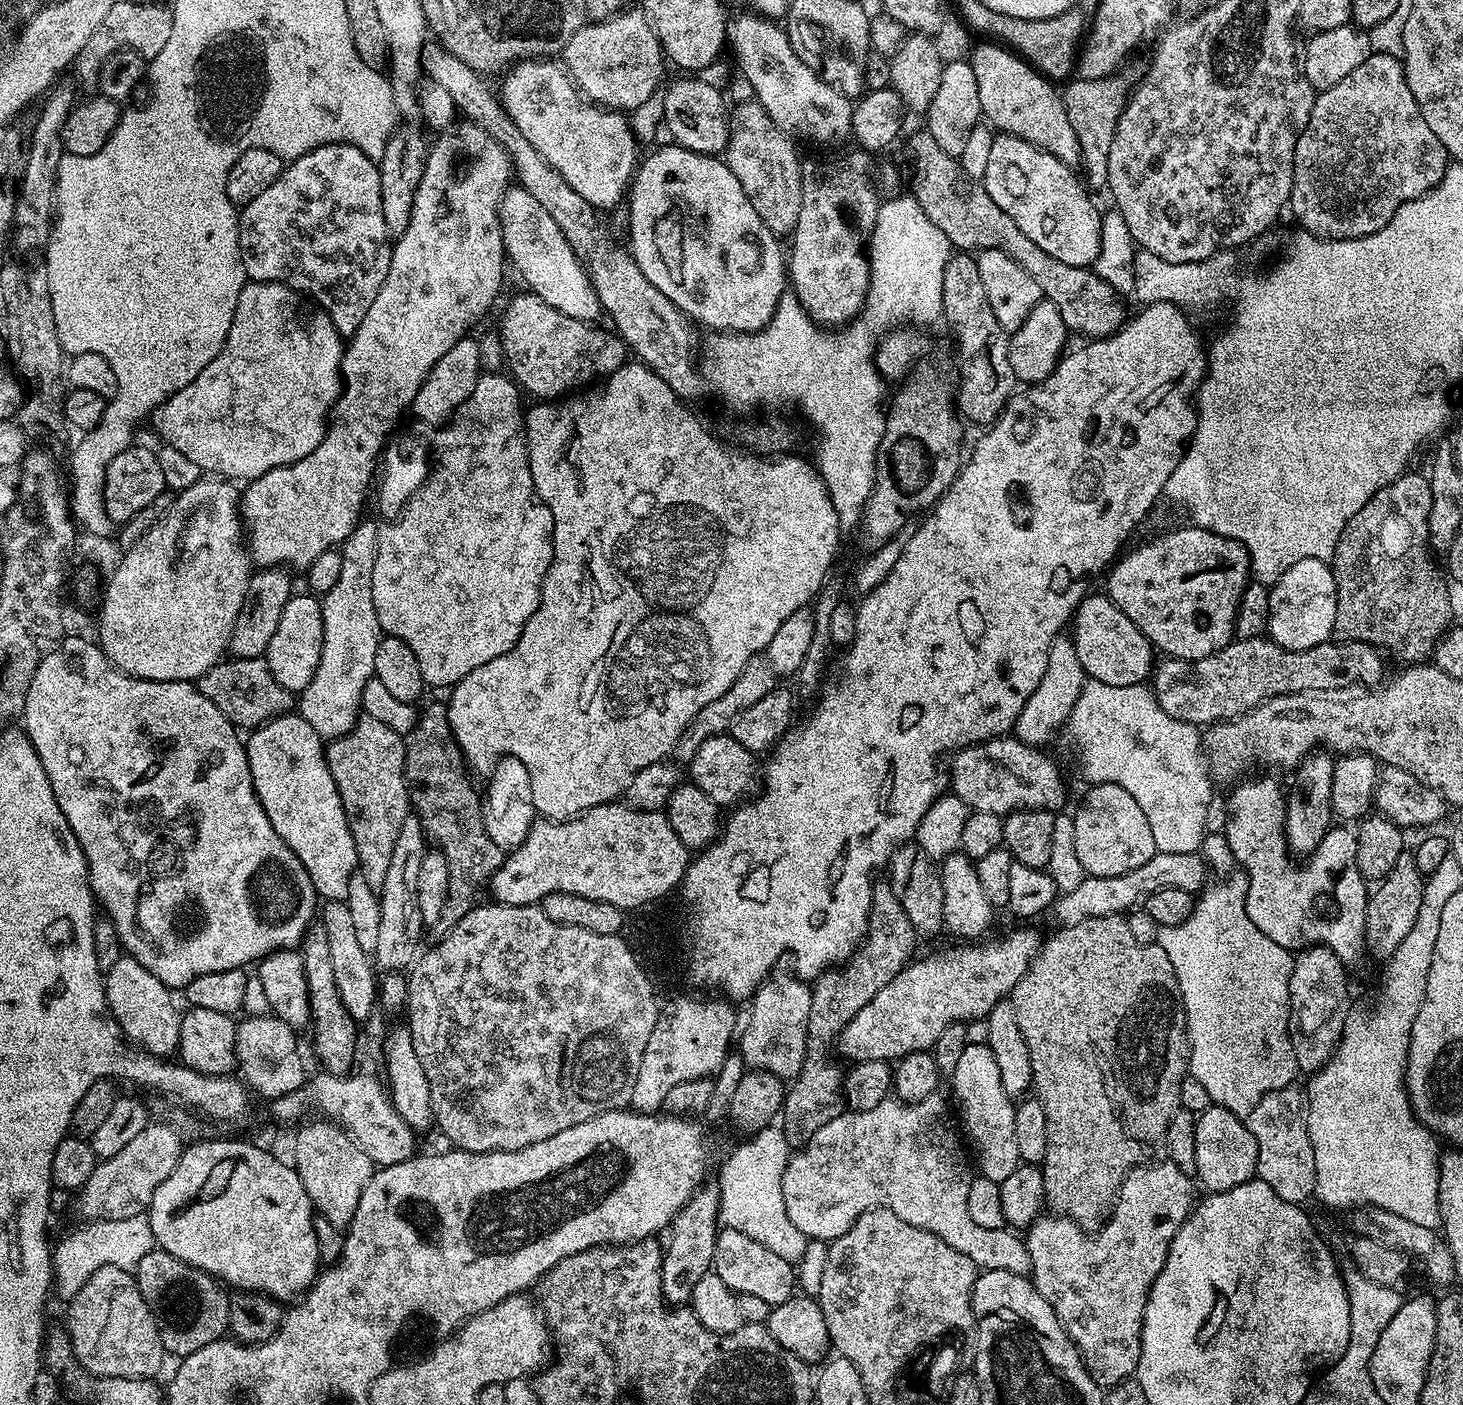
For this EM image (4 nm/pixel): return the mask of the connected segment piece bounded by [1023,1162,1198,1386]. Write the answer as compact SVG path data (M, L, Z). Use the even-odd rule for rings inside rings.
M1153 1162L1147 1166L1133 1168L1125 1176L1120 1184L1120 1191L1117 1192L1116 1199L1104 1223L1095 1229L1095 1231L1091 1232L1081 1228L1080 1225L1075 1224L1073 1220L1069 1220L1066 1216L1041 1214L1026 1229L1026 1235L1023 1237L1026 1250L1030 1254L1030 1266L1032 1267L1030 1279L1032 1285L1038 1290L1038 1294L1042 1294L1042 1298L1046 1298L1046 1302L1050 1302L1050 1306L1054 1306L1054 1314L1058 1314L1062 1326L1068 1331L1068 1336L1075 1342L1076 1349L1080 1351L1080 1356L1084 1359L1084 1364L1087 1366L1088 1372L1096 1379L1096 1383L1101 1386L1121 1384L1135 1373L1138 1362L1140 1361L1140 1351L1142 1350L1142 1322L1146 1314L1148 1295L1154 1286L1154 1282L1158 1278L1158 1274L1162 1270L1162 1266L1166 1262L1166 1254L1170 1250L1170 1242L1174 1242L1174 1234L1178 1234L1178 1230L1185 1224L1188 1217L1191 1216L1192 1209L1198 1200L1198 1195L1196 1196L1195 1190L1192 1189L1194 1180L1189 1173L1178 1170L1178 1166L1174 1166L1170 1162L1160 1163Z

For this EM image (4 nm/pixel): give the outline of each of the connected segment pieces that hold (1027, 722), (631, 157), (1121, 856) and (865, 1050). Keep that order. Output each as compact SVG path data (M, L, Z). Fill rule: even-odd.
M1066 636L1057 637L1051 644L1050 657L1047 659L1042 681L1027 699L1022 713L1016 719L1013 728L1016 739L1032 747L1045 747L1044 744L1053 736L1059 726L1061 729L1061 726L1067 721L1074 702L1081 694L1081 686L1083 686L1085 679L1081 662L1078 661L1077 652L1073 648L1071 639Z
M552 58L521 60L507 69L502 79L504 85L498 88L501 104L544 161L593 209L612 208L619 200L621 203L638 167L638 141L629 117L585 98L567 71Z
M1097 784L1087 790L1088 794L1073 815L1074 848L1085 875L1114 877L1148 862L1157 852L1154 834L1134 796L1117 784Z
M1028 926L1016 936L1008 936L1004 940L994 944L982 944L978 948L964 946L956 956L930 956L926 960L913 959L908 967L896 975L850 1022L841 1030L835 1041L836 1048L848 1059L848 1062L859 1062L862 1060L887 1060L895 1062L901 1060L911 1052L927 1052L935 1046L935 1040L942 1030L951 1024L961 1022L976 1022L987 1017L988 1011L1005 999L1014 990L1014 986L1026 974L1028 963L1034 959L1040 951L1042 936L1031 932Z

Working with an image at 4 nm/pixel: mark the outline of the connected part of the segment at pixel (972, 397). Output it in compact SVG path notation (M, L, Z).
M960 250L946 262L946 274L942 274L942 298L942 316L952 327L952 336L956 339L956 364L960 367L960 392L958 388L954 403L959 415L969 425L991 426L1007 408L1017 391L1018 381L1008 357L1009 333L998 326L998 318L994 318L990 298L986 298L986 286L982 286L982 277L978 274L975 255Z

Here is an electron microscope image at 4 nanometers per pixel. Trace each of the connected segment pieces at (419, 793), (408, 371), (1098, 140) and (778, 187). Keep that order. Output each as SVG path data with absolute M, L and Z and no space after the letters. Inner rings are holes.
M447 703L428 704L416 717L416 724L404 737L404 778L408 783L408 798L415 815L420 817L424 834L429 841L446 858L446 866L450 866L450 886L446 906L442 910L442 918L438 918L435 927L447 930L455 926L470 910L477 907L480 896L480 884L487 885L502 864L505 853L498 846L494 846L490 834L486 834L484 809L481 797L476 796L472 784L468 781L470 775L466 761L460 755L460 747L456 744L454 734L450 730Z
M457 122L451 128L441 131L436 141L431 141L426 158L426 166L422 170L422 182L418 182L418 190L414 194L414 210L410 214L410 226L401 236L395 237L392 245L392 257L390 258L390 270L386 274L386 282L382 282L382 290L378 290L378 298L374 298L374 303L370 305L370 310L366 310L366 318L362 318L358 330L347 341L344 357L340 359L340 374L342 377L342 391L340 397L336 400L330 413L328 428L324 431L322 442L306 458L302 458L293 464L287 464L281 468L270 470L262 474L258 479L251 481L248 488L243 489L240 496L240 519L246 525L246 551L253 565L260 568L274 568L283 566L285 569L300 568L306 570L318 554L326 550L336 548L344 543L344 539L356 529L357 524L362 519L360 507L364 504L364 495L368 492L368 483L372 480L372 471L377 471L378 457L385 450L390 437L397 431L396 423L400 420L403 412L407 413L411 409L414 398L426 382L434 362L454 346L454 342L465 339L472 328L472 323L479 316L484 316L492 308L492 303L500 296L500 287L504 284L504 264L506 268L506 257L504 254L504 239L500 229L500 210L499 203L504 198L506 189L513 183L514 173L512 170L512 159L506 154L486 130L482 130L478 125L469 122Z
M1121 74L1095 78L1072 78L1063 85L1062 95L1066 106L1066 118L1078 137L1081 153L1080 168L1085 185L1094 191L1105 189L1109 178L1111 143L1117 132L1117 123L1130 99L1128 80Z
M757 101L746 102L744 104L737 105L729 115L729 125L728 125L728 144L724 151L724 161L731 172L734 174L736 178L738 178L738 182L742 185L742 190L746 192L746 196L749 198L750 202L753 203L754 210L757 211L758 216L762 218L762 222L765 222L766 226L768 226L772 233L777 236L788 236L791 235L794 226L797 225L799 211L801 210L801 202L802 202L802 188L801 188L801 157L798 158L798 152L793 143L795 141L785 132L785 134L780 130L779 126L774 124L771 116L768 114L766 107L763 103Z

